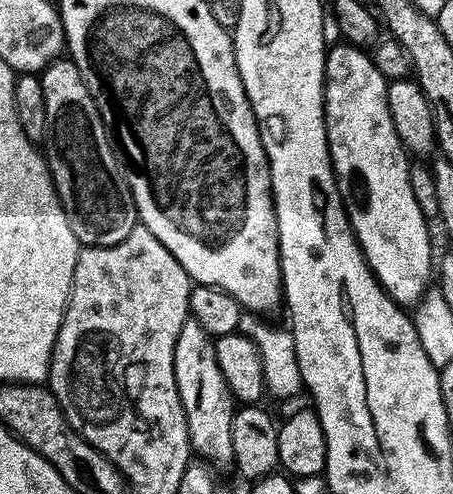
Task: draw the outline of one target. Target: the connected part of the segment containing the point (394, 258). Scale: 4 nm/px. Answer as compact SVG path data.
M340 44L332 45L327 51L327 85L325 87L325 105L327 107L327 143L331 149L331 165L335 172L335 180L339 183L339 194L343 198L343 206L347 210L347 218L351 222L351 231L355 233L355 238L359 242L363 255L371 265L371 270L377 276L377 280L386 290L398 306L404 308L418 307L428 293L431 282L431 234L427 231L429 221L422 215L420 205L417 204L416 197L413 196L413 187L410 183L410 170L412 159L409 151L397 134L394 127L393 116L390 114L389 96L387 95L388 81L385 76L375 67L374 57L366 49L359 49L356 46Z

